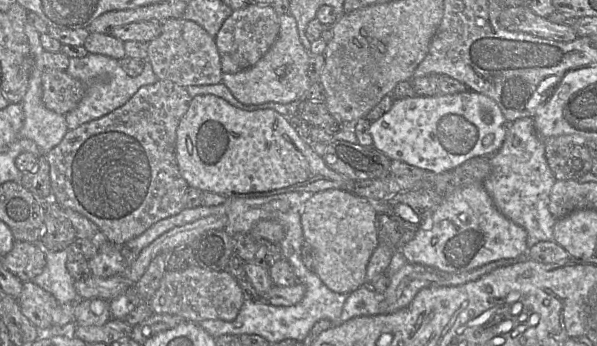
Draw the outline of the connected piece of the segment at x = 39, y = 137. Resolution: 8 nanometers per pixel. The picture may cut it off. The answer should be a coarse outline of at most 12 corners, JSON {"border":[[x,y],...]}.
{"border":[[29,22],[25,34],[34,67],[21,102],[20,137],[44,154],[68,132],[65,115],[42,101],[45,66],[40,33]]}

